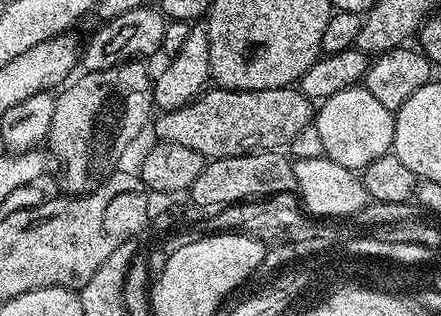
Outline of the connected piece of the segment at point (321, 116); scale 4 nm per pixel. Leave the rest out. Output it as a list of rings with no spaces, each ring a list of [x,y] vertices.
[[[363,85],[348,87],[343,89],[343,93],[335,93],[335,97],[327,97],[315,111],[315,125],[323,141],[324,158],[335,161],[352,171],[360,172],[367,165],[371,165],[371,161],[392,152],[394,118],[394,112],[383,109],[379,97],[372,95]]]

